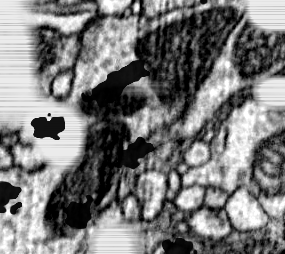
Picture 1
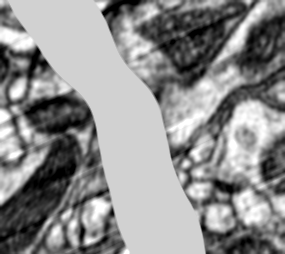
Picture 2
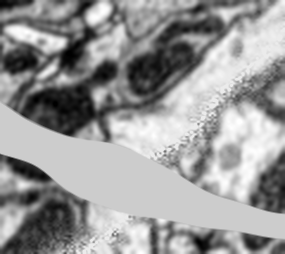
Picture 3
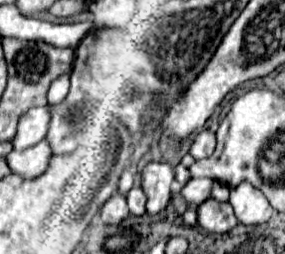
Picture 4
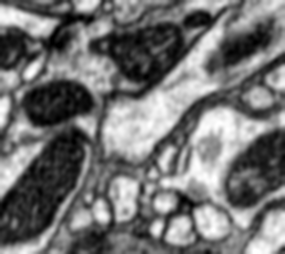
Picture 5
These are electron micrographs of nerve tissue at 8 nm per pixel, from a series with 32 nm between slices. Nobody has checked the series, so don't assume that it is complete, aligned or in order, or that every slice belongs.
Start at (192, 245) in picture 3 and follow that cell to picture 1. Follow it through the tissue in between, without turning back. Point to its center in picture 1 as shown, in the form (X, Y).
(190, 199)

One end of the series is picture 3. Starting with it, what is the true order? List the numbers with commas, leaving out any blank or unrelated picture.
3, 5, 2, 4, 1

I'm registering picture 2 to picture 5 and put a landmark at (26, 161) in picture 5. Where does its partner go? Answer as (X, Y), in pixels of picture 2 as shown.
(32, 167)

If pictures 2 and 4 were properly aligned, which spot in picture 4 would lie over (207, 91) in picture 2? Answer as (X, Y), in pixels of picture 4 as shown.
(198, 94)

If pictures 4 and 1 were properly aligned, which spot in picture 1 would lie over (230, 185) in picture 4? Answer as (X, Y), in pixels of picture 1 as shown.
(226, 194)

